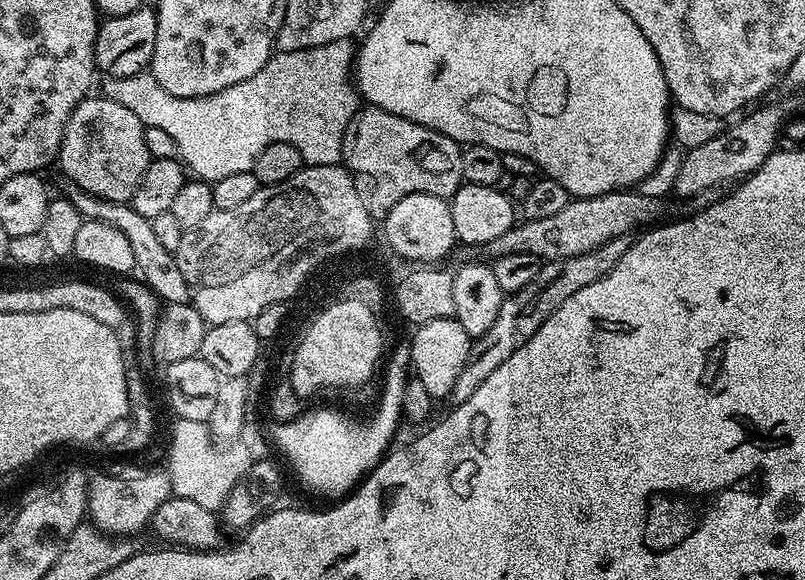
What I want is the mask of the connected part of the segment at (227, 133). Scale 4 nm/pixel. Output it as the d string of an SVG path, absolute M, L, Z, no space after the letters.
M349 39L335 40L313 48L273 51L272 57L262 66L262 70L258 70L258 74L209 96L178 97L169 94L167 90L162 90L162 86L158 86L148 70L128 78L109 76L103 81L102 92L114 102L126 106L126 110L138 114L145 128L158 126L158 130L170 134L170 138L174 138L174 146L178 146L178 157L185 169L201 180L215 182L229 174L251 172L254 158L258 158L258 154L262 154L262 150L274 142L286 142L297 148L305 165L337 164L343 157L346 126L360 106L360 98L352 81L356 50L351 44Z

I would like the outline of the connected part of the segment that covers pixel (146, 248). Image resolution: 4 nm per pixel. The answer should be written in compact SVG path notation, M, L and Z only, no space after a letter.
M75 186L69 187L69 189L69 192L66 192L66 198L72 203L74 210L78 210L78 214L85 220L104 220L110 226L122 230L122 234L126 236L126 242L130 242L130 250L134 250L135 271L138 273L139 279L145 280L156 291L156 295L164 304L189 303L186 278L182 278L182 270L178 270L174 253L166 250L166 246L162 246L162 242L158 242L152 221L142 218L142 214L138 214L138 210L134 210L131 203L119 204L103 200Z

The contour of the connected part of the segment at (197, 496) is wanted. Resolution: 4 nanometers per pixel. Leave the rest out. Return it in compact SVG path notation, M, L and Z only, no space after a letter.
M177 417L172 423L172 436L168 450L166 471L171 482L173 495L187 498L212 511L219 511L230 490L237 484L238 478L244 476L246 452L244 448L234 446L234 454L216 452L213 440L206 422L196 422L193 419Z

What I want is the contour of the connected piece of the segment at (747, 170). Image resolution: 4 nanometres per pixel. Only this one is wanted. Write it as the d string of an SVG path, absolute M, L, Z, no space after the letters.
M763 104L756 106L761 108L753 107L745 111L739 119L732 122L737 124L732 124L729 128L727 125L717 136L710 138L710 142L694 146L683 153L674 189L675 195L691 198L707 188L719 189L720 184L726 180L734 182L749 176L758 170L758 166L762 166L762 162L766 162L766 158L777 147L776 139L781 139L786 113L780 104Z

